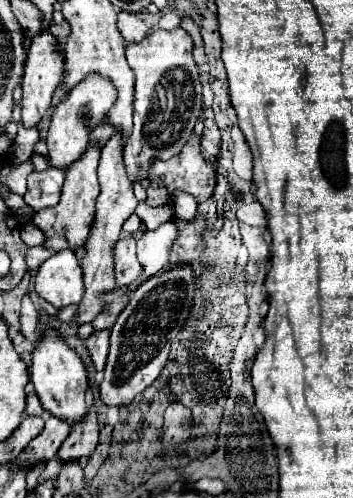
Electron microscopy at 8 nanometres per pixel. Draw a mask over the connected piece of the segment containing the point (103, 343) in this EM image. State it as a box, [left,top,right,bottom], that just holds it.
[85,330,109,372]

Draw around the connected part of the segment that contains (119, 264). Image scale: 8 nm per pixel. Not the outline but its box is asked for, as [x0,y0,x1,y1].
[115,236,141,286]

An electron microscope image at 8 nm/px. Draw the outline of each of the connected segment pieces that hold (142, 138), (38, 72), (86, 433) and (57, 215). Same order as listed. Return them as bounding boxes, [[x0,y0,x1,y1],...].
[[125,28,201,182],[21,32,63,128],[57,408,97,462],[33,146,99,250]]

